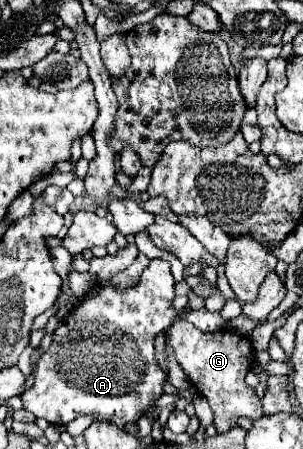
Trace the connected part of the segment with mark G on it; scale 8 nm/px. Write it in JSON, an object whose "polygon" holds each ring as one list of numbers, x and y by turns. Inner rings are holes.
{"polygon":[[177,321,167,330,166,342,173,345,175,357,187,377,193,381,193,387,207,397,213,409,213,425,217,433,225,433,235,427,239,417,259,419,263,415,259,397,245,383,245,375,253,365,253,347,247,337,237,335,235,331,203,333,191,323]]}

